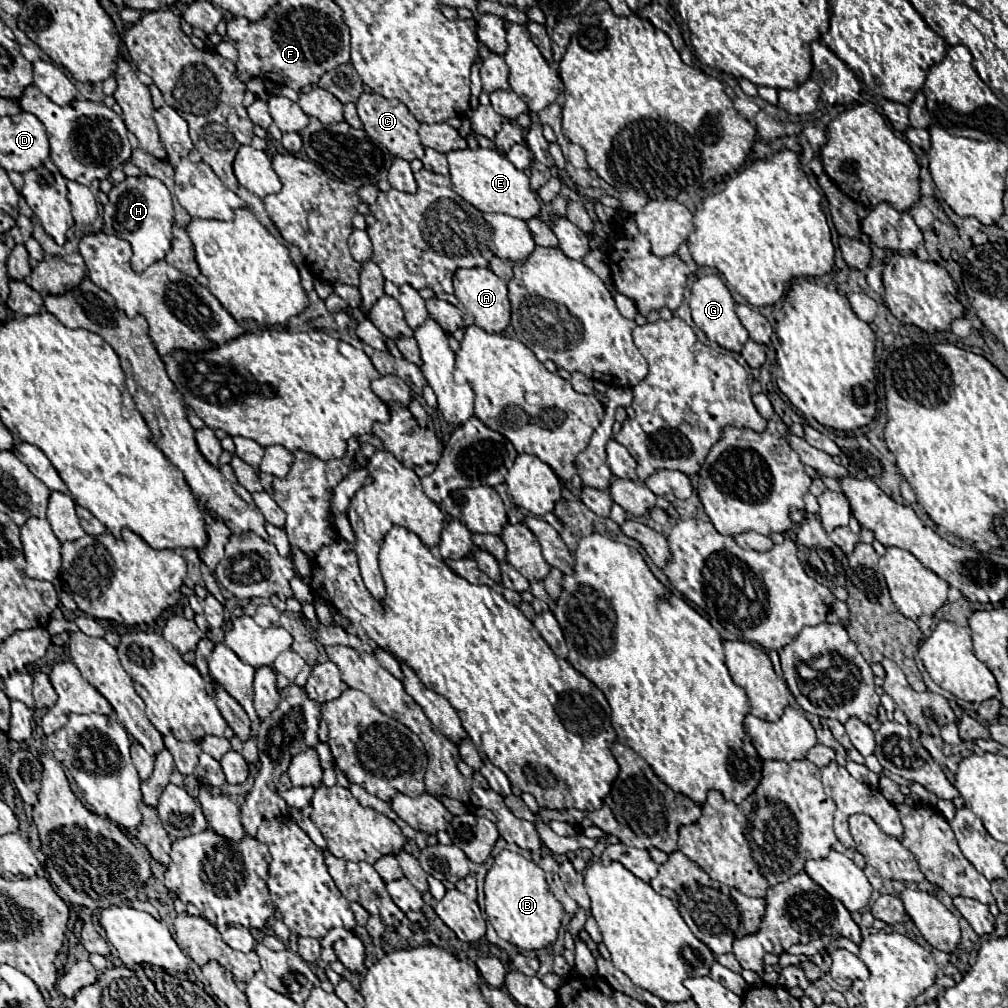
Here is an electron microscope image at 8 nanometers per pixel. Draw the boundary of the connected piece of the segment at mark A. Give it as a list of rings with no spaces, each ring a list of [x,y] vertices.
[[[459,268],[453,276],[453,286],[455,286],[455,294],[449,296],[457,296],[456,307],[463,312],[465,326],[479,326],[489,334],[503,332],[509,326],[511,316],[509,316],[507,282],[495,276],[489,268]]]

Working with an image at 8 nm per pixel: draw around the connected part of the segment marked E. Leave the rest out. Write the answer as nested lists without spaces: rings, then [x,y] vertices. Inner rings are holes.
[[[465,148],[453,150],[447,154],[449,172],[453,182],[453,192],[459,194],[465,202],[473,204],[481,212],[501,212],[521,220],[531,220],[539,216],[541,202],[529,186],[529,176],[517,170],[505,156],[491,148]]]

